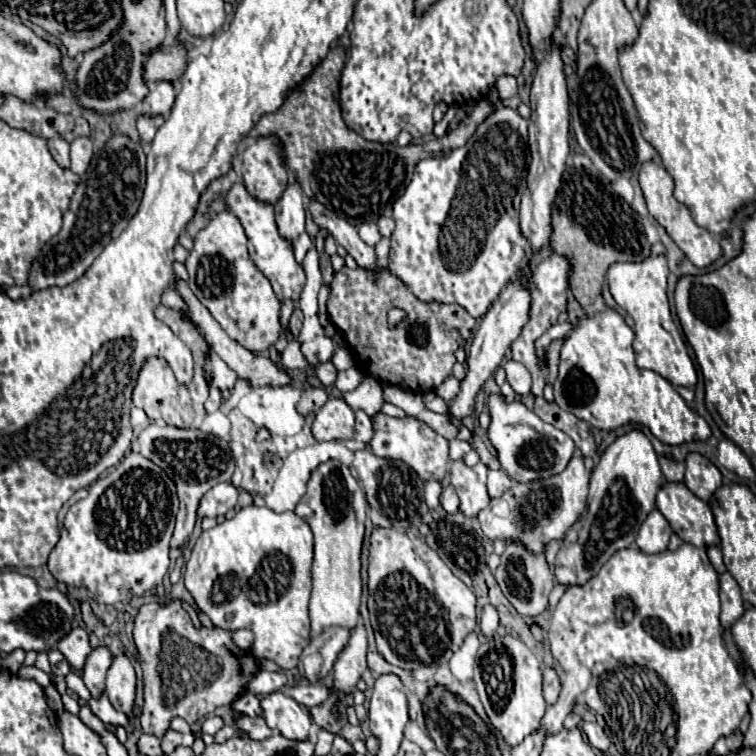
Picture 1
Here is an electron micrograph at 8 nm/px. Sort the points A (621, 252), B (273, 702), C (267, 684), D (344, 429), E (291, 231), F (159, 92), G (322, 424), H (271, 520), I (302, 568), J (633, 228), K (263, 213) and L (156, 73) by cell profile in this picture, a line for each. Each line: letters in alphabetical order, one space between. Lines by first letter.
A J
B
C
D G
E
F
H I
K
L

